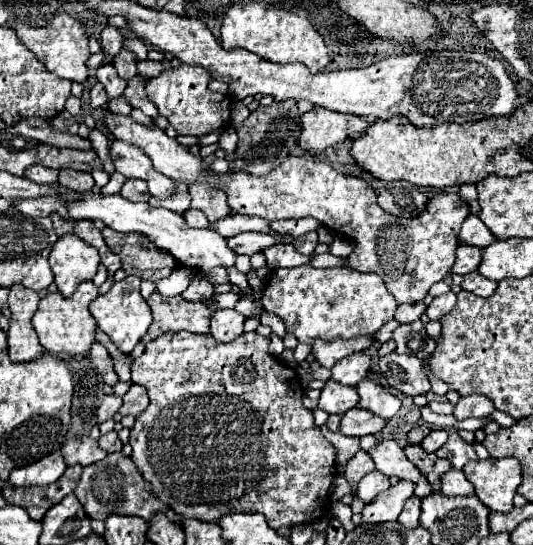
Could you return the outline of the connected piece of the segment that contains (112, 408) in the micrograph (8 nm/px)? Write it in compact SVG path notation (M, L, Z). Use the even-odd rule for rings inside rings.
M116 395L104 397L104 401L102 401L102 405L98 407L98 413L96 413L98 423L104 423L104 421L112 419L112 417L118 413L120 405L122 405L122 399L120 399L120 397L116 397Z

